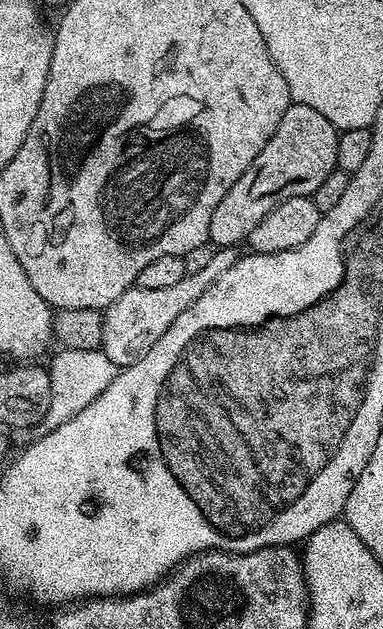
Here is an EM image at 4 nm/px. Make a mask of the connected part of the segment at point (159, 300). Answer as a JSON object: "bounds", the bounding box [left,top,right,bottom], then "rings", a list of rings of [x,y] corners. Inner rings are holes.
{"bounds":[100,246,237,368],"rings":[[[221,246],[214,249],[213,256],[202,272],[188,274],[178,280],[174,288],[133,286],[131,290],[122,292],[122,296],[118,296],[118,300],[114,300],[114,304],[110,304],[107,310],[103,311],[100,349],[118,368],[137,362],[160,339],[162,332],[166,332],[166,328],[170,328],[170,324],[174,324],[174,320],[178,320],[178,316],[182,316],[182,312],[186,312],[186,308],[190,308],[190,304],[194,304],[194,300],[198,300],[198,296],[202,296],[202,292],[206,292],[206,288],[210,288],[210,284],[214,284],[214,280],[218,280],[222,272],[226,272],[226,268],[236,263],[237,257],[237,247]]]}

